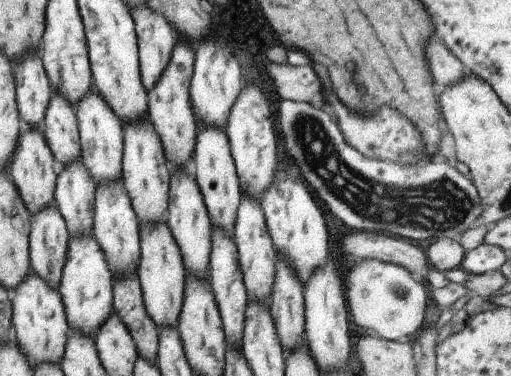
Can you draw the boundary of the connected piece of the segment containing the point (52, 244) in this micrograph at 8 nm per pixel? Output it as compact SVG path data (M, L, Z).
M57 204L45 206L30 222L30 266L49 286L59 290L69 254L69 230Z

